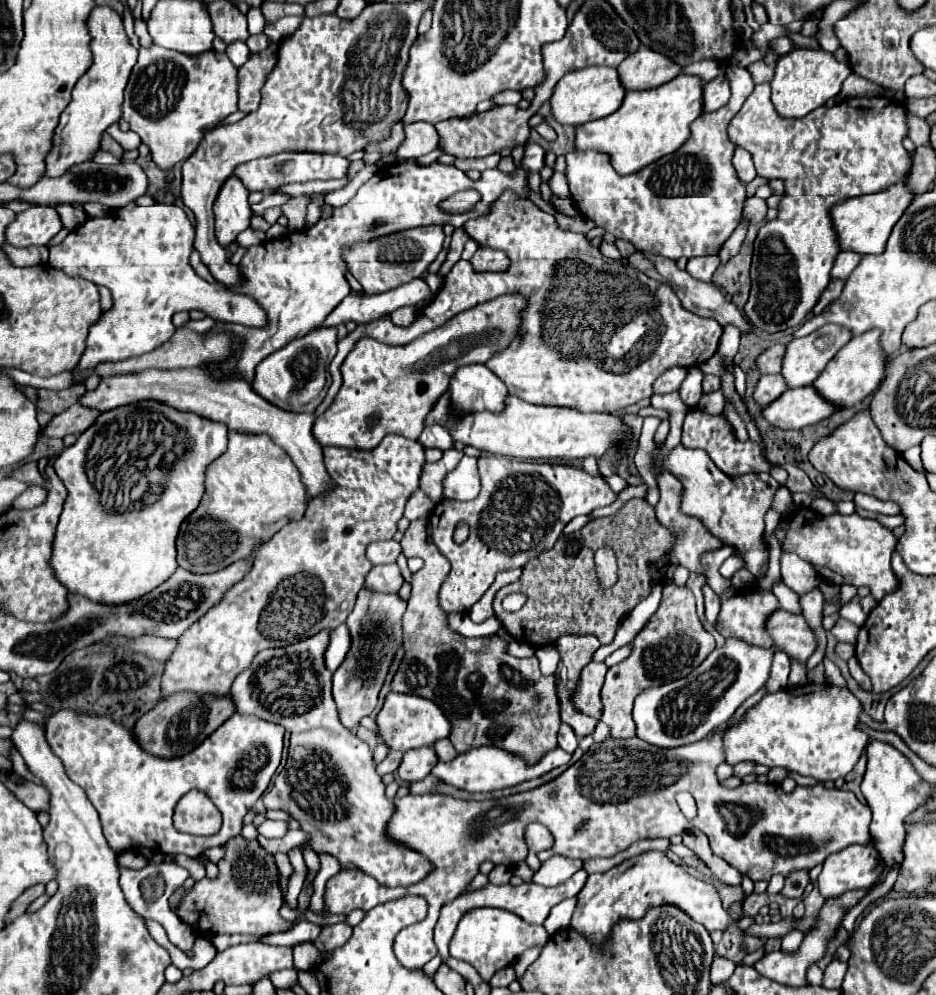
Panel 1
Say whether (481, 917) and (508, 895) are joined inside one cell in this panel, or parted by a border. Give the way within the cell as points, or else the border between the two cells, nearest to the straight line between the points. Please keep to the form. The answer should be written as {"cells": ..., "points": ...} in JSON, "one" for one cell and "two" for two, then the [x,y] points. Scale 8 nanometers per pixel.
{"cells":"two","points":[[448,956],[449,943],[452,940],[452,936],[456,933],[460,920],[468,912],[476,908],[504,909],[530,924],[544,925]]}

